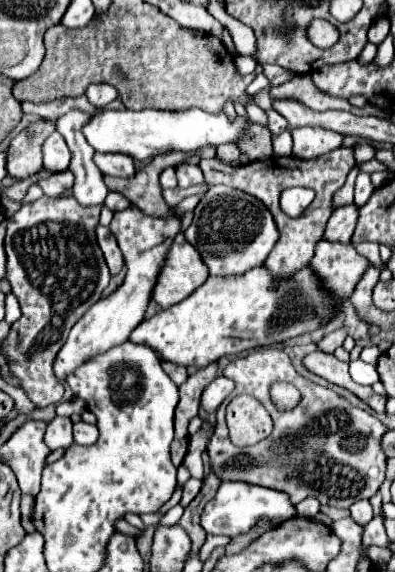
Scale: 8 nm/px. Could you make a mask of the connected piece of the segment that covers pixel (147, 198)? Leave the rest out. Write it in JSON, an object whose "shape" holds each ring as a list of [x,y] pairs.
{"shape":[[[208,145],[208,146],[205,146],[205,147],[199,149],[199,150],[193,152],[193,153],[186,153],[186,152],[182,152],[182,151],[173,151],[173,152],[168,153],[168,157],[154,157],[154,159],[152,159],[152,161],[150,161],[150,163],[146,163],[146,165],[144,165],[144,167],[142,167],[142,169],[138,169],[138,171],[136,171],[136,173],[134,173],[134,175],[132,175],[132,177],[104,177],[104,181],[106,181],[106,185],[108,185],[108,189],[110,189],[110,191],[120,191],[120,193],[122,193],[122,195],[124,195],[124,197],[126,197],[126,199],[128,199],[128,201],[132,201],[132,203],[136,203],[136,205],[138,205],[138,207],[140,207],[140,209],[142,209],[142,211],[144,211],[144,213],[146,213],[146,215],[152,215],[152,217],[178,217],[178,219],[182,219],[182,215],[184,215],[184,213],[174,213],[174,207],[170,207],[170,205],[168,205],[168,203],[166,203],[166,201],[164,201],[164,199],[162,199],[162,193],[160,193],[160,191],[162,191],[162,187],[160,187],[160,183],[158,183],[158,177],[160,177],[160,173],[162,173],[162,171],[164,169],[166,169],[168,167],[171,167],[171,166],[178,165],[178,164],[184,162],[189,155],[194,154],[194,153],[198,153],[198,154],[200,153],[201,154],[200,157],[202,159],[214,158],[214,156],[215,156],[215,147],[211,146],[211,145]]]}

